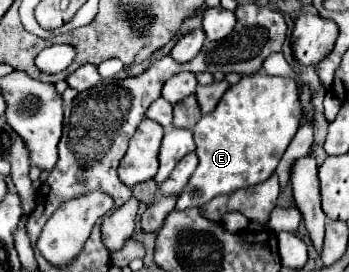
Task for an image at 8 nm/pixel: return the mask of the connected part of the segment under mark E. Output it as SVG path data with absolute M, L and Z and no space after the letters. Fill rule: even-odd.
M265 73L243 75L237 85L225 91L217 107L195 125L193 139L199 165L185 185L175 209L197 207L217 195L233 193L269 179L299 129L301 113L295 79L271 77Z

